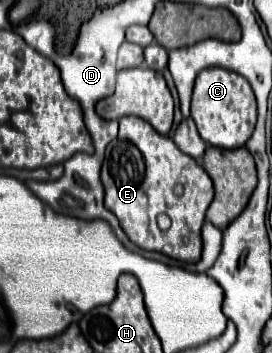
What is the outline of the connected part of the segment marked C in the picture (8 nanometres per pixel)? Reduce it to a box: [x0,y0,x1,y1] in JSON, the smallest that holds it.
[192,68,256,150]

